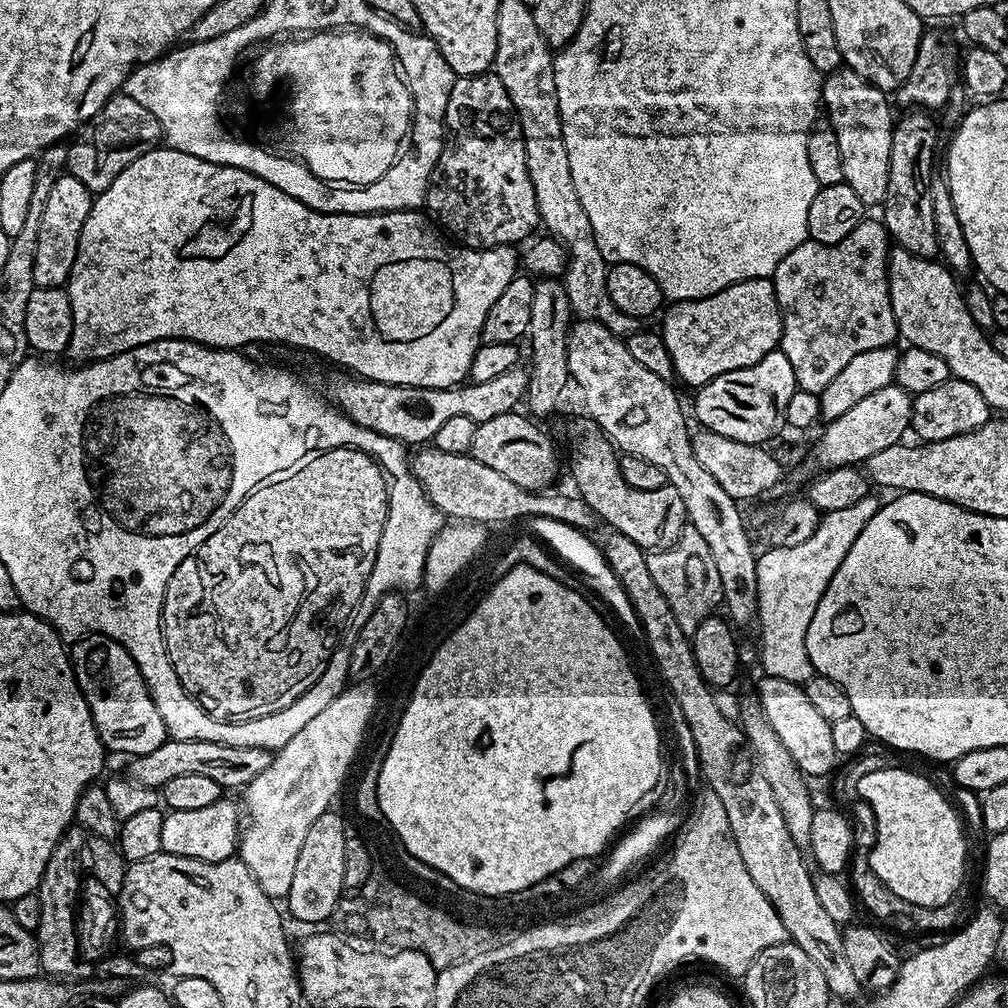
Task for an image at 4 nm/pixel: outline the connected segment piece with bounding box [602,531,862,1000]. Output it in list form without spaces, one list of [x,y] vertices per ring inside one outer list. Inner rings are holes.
[[[609,531],[607,535],[602,541],[605,560],[633,604],[643,628],[643,639],[648,640],[648,648],[672,695],[674,708],[682,710],[682,717],[693,735],[703,779],[706,782],[708,779],[707,787],[720,799],[726,810],[728,829],[732,831],[732,840],[738,846],[746,874],[754,878],[754,886],[766,894],[778,918],[782,918],[787,939],[806,950],[814,966],[822,970],[822,978],[826,978],[829,993],[833,997],[841,996],[844,1000],[854,999],[856,995],[861,995],[862,989],[858,978],[854,978],[854,970],[842,946],[844,933],[841,925],[827,916],[822,902],[818,902],[818,894],[814,894],[813,873],[808,872],[809,861],[794,842],[790,830],[786,830],[774,790],[770,790],[770,782],[766,782],[766,774],[762,774],[746,734],[739,723],[728,719],[719,710],[717,693],[702,678],[702,670],[698,670],[690,636],[682,632],[669,602],[650,576],[645,549],[630,542],[630,538],[621,532]]]

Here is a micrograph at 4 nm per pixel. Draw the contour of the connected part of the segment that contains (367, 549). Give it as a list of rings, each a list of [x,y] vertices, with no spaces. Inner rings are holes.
[[[335,448],[329,452],[318,452],[305,460],[299,468],[271,482],[265,482],[250,492],[232,511],[230,518],[226,518],[224,525],[214,530],[214,534],[210,534],[210,538],[206,538],[202,546],[198,546],[176,567],[168,580],[164,595],[164,645],[172,669],[178,674],[185,690],[200,703],[202,710],[209,712],[215,720],[223,722],[262,718],[266,714],[274,714],[274,710],[285,708],[316,681],[317,669],[328,663],[328,657],[338,643],[336,635],[339,634],[340,627],[347,622],[351,612],[357,611],[360,599],[364,596],[364,587],[378,554],[378,542],[386,526],[387,513],[388,481],[384,469],[376,463],[373,456],[361,452],[359,448]]]

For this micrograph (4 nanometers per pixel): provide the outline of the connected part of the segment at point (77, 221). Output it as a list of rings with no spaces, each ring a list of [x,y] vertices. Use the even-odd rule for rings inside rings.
[[[62,174],[50,186],[42,218],[38,218],[38,250],[34,250],[34,285],[37,288],[64,288],[72,276],[82,226],[92,209],[94,194],[78,178]]]

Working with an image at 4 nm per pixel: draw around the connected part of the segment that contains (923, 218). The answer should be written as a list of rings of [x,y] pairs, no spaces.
[[[908,110],[894,124],[890,142],[890,182],[882,205],[882,223],[889,237],[910,254],[925,258],[938,253],[934,234],[934,206],[930,202],[930,182],[934,179],[932,163],[936,160],[936,124],[924,110]]]

